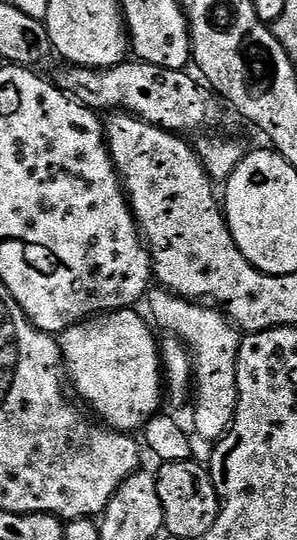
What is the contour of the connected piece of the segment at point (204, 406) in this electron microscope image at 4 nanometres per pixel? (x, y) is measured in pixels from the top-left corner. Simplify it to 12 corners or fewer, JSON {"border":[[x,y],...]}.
{"border":[[151,294],[194,358],[195,436],[236,418],[241,330],[219,308]]}

